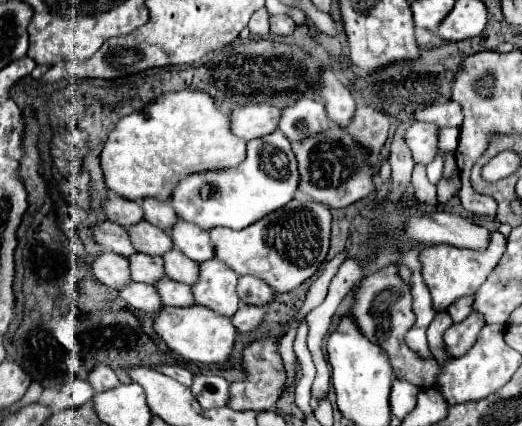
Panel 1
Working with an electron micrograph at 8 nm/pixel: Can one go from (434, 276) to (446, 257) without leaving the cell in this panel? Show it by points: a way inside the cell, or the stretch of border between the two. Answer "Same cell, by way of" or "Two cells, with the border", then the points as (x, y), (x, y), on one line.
Same cell, by way of (441, 267)

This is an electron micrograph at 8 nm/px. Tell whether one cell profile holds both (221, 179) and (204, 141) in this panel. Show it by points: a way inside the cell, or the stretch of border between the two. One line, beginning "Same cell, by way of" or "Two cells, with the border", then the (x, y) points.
Two cells, with the border (171, 201), (177, 185), (188, 176), (240, 165), (247, 156), (247, 141)

